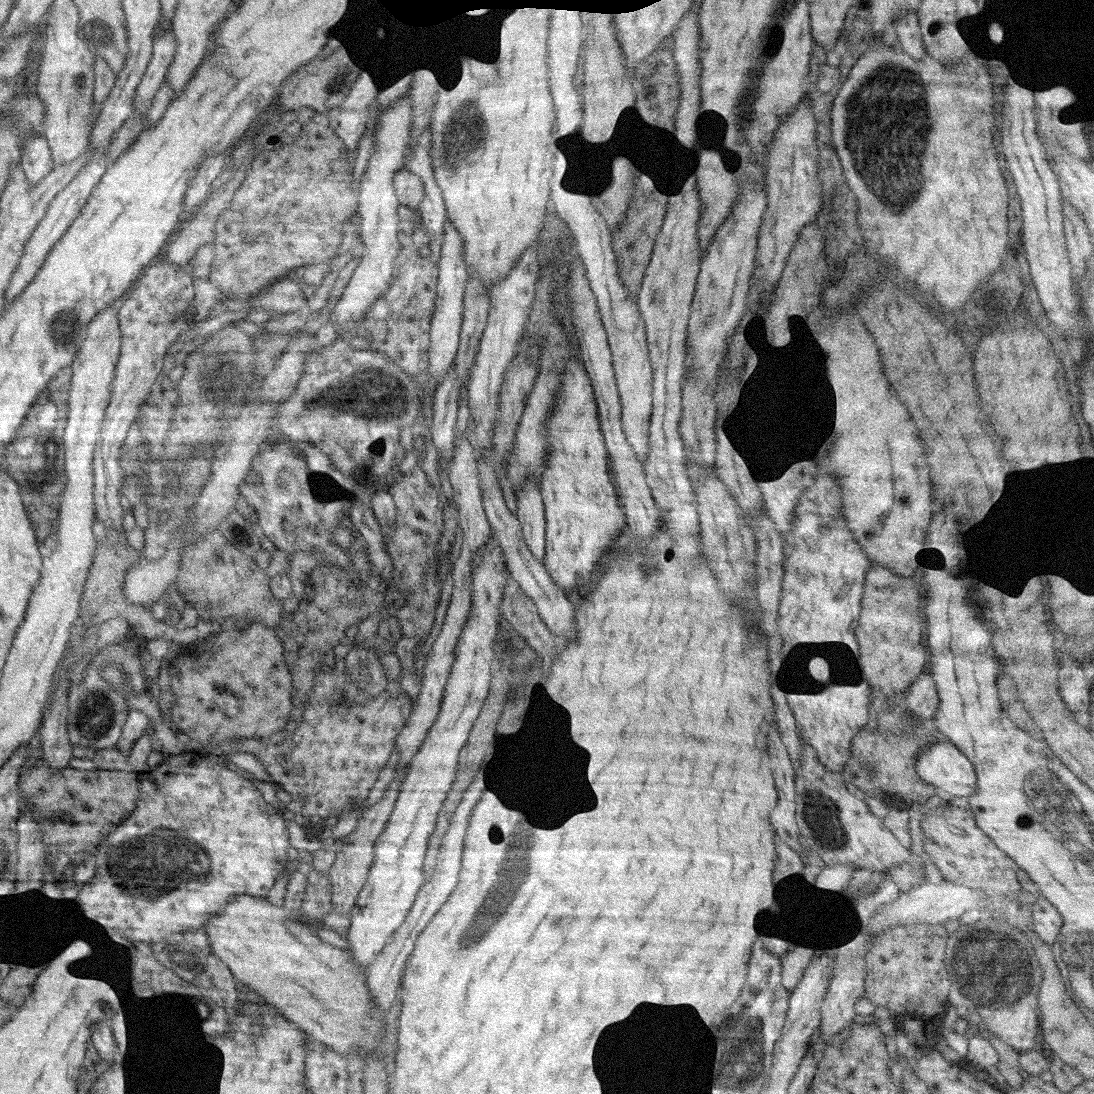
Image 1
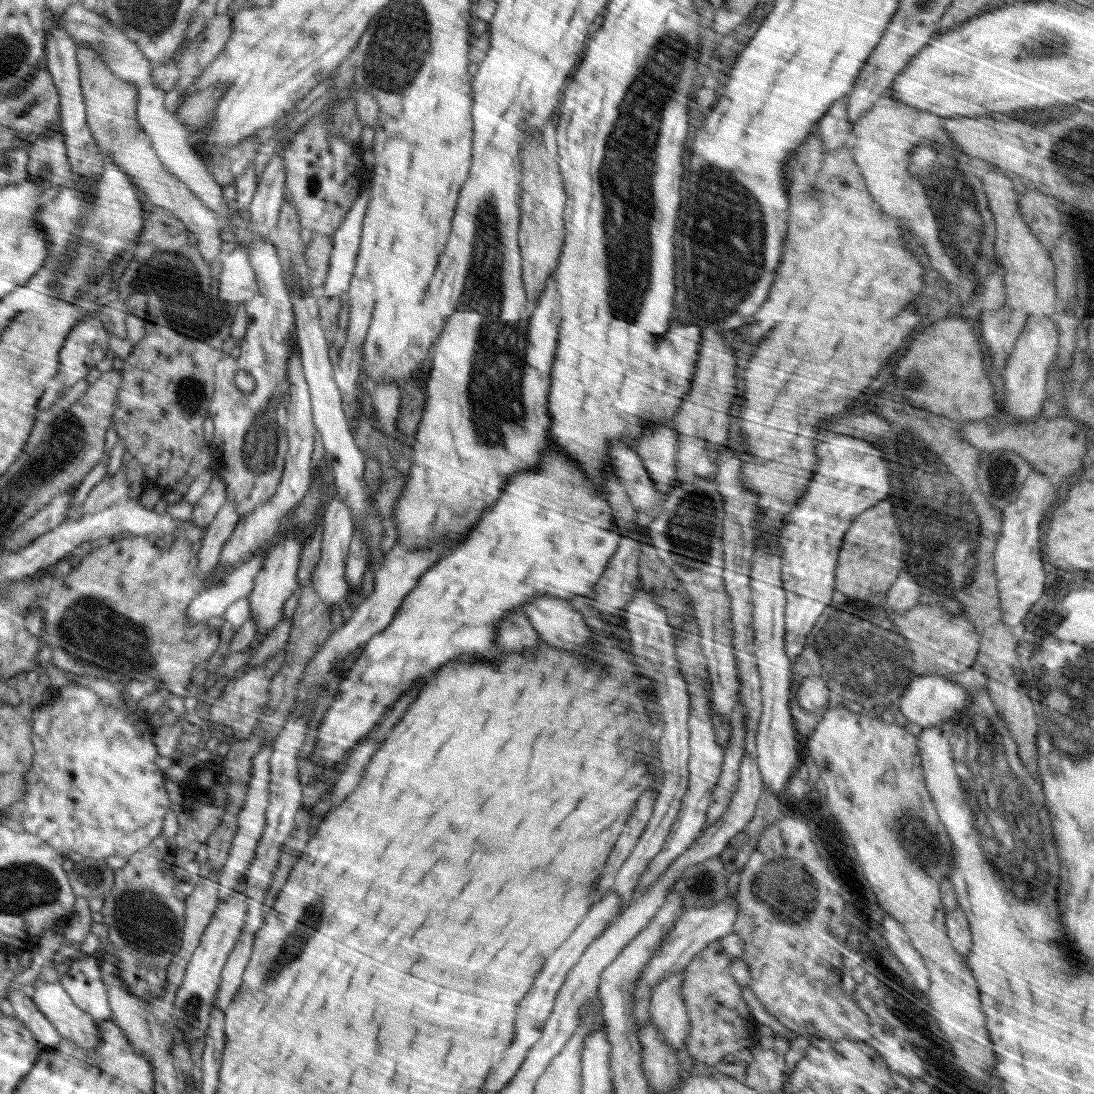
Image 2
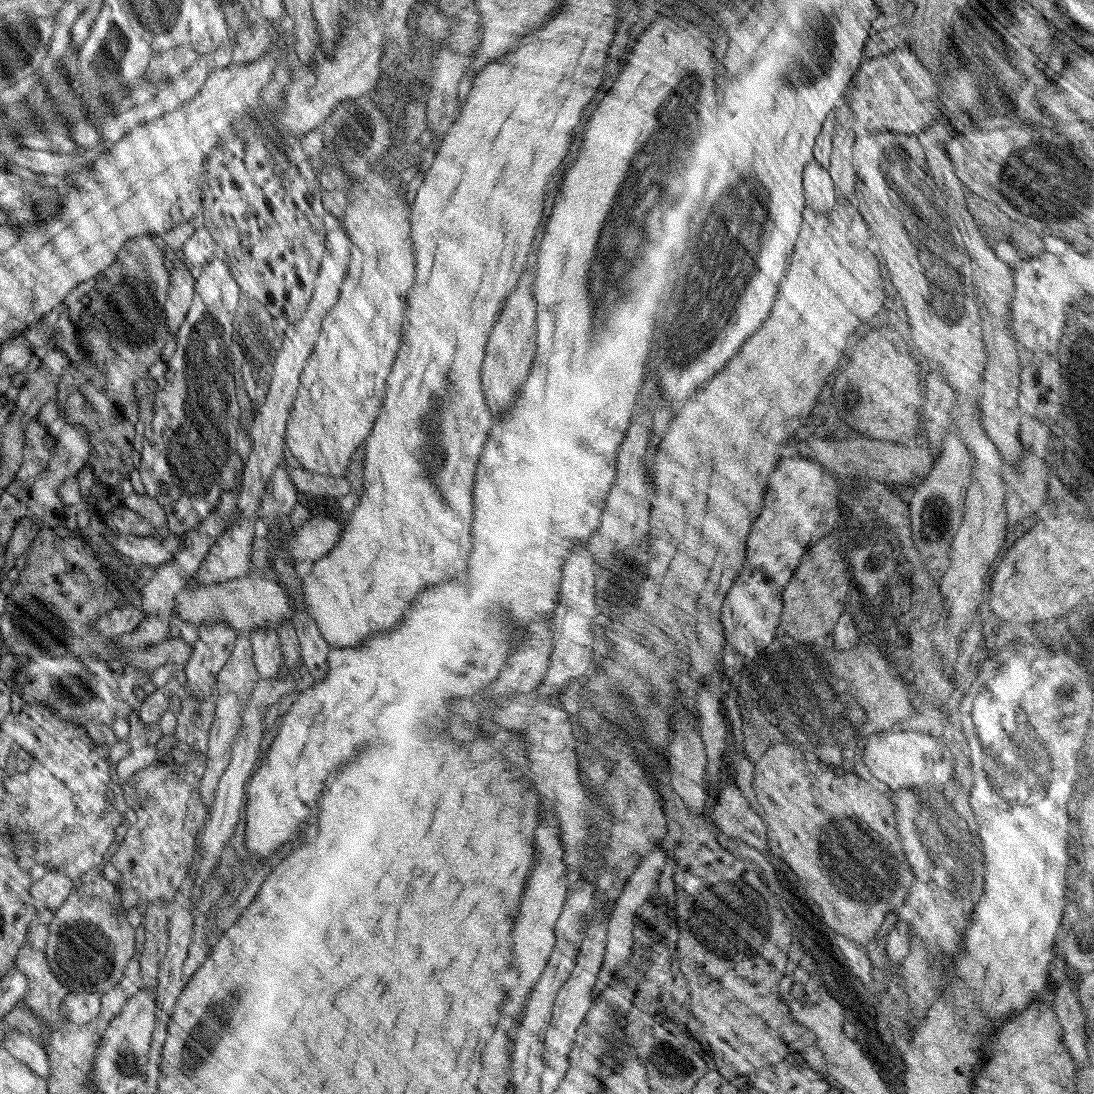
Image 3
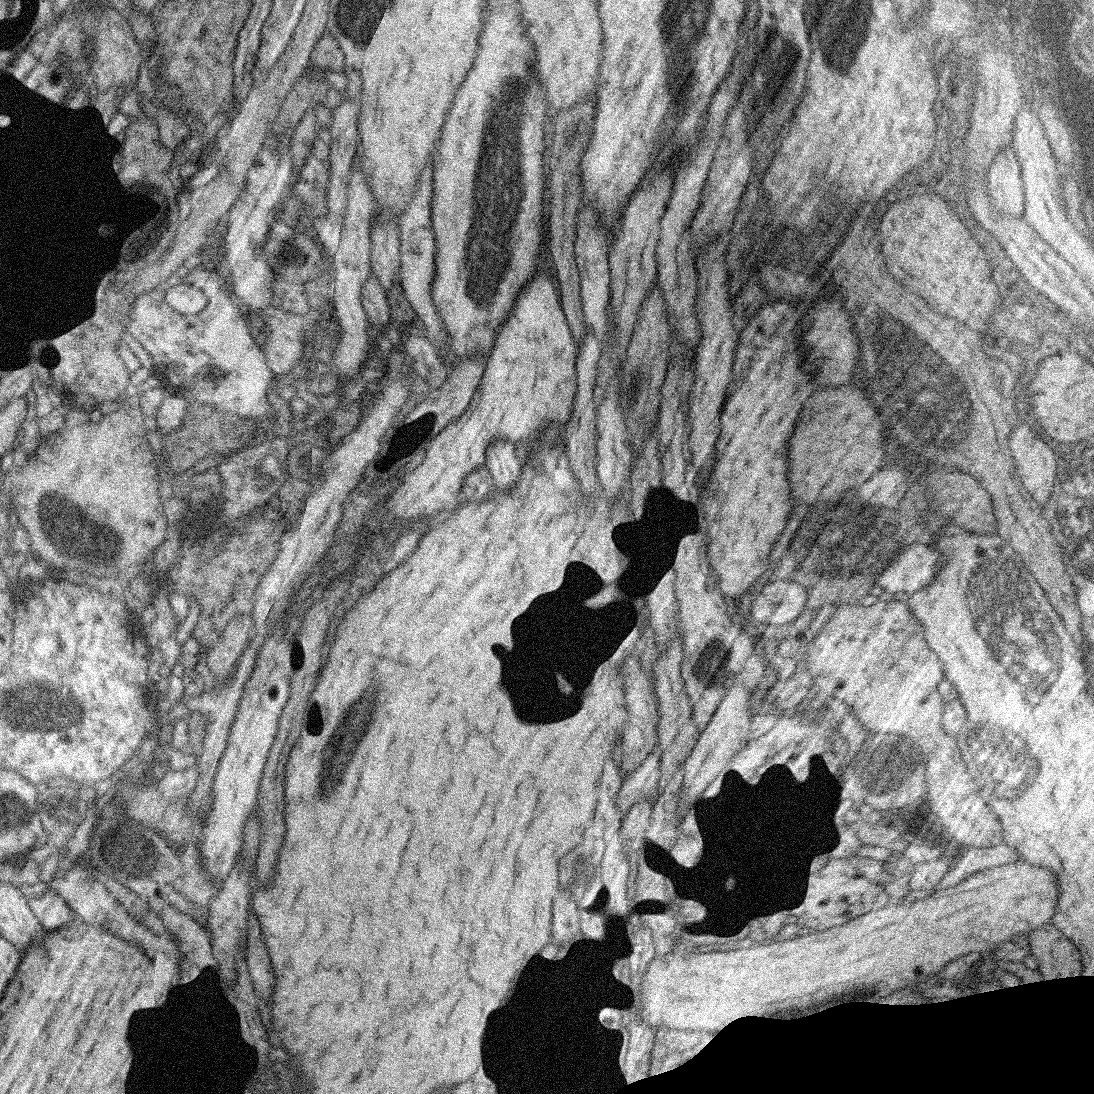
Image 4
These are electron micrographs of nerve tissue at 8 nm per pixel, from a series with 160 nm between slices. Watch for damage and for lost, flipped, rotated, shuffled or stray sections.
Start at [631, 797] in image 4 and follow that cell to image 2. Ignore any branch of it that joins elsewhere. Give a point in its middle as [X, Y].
[535, 1007]

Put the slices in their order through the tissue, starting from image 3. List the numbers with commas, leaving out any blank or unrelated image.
3, 2, 4, 1

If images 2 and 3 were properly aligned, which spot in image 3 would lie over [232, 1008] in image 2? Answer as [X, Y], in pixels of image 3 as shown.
[179, 1045]

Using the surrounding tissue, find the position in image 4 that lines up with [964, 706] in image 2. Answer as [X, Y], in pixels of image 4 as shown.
[984, 564]

